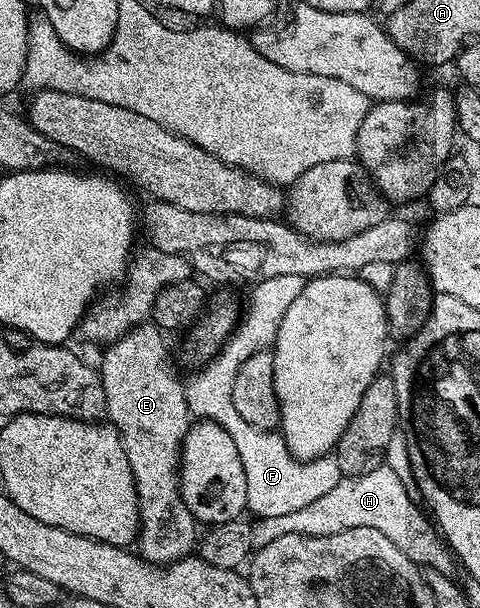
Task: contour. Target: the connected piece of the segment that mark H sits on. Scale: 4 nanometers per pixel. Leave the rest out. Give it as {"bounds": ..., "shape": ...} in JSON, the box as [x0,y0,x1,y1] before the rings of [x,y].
{"bounds":[250,466,454,576],"shape":[[[382,466],[370,469],[365,475],[354,475],[341,478],[330,489],[330,493],[318,497],[311,505],[297,509],[295,513],[286,513],[283,517],[266,517],[256,519],[252,523],[250,541],[253,548],[270,545],[270,541],[278,541],[278,537],[287,535],[333,535],[346,529],[378,529],[378,533],[386,533],[406,557],[421,569],[431,569],[451,576],[454,556],[446,546],[435,522],[422,510],[421,504],[410,501],[401,479],[394,474],[394,469]]]}

